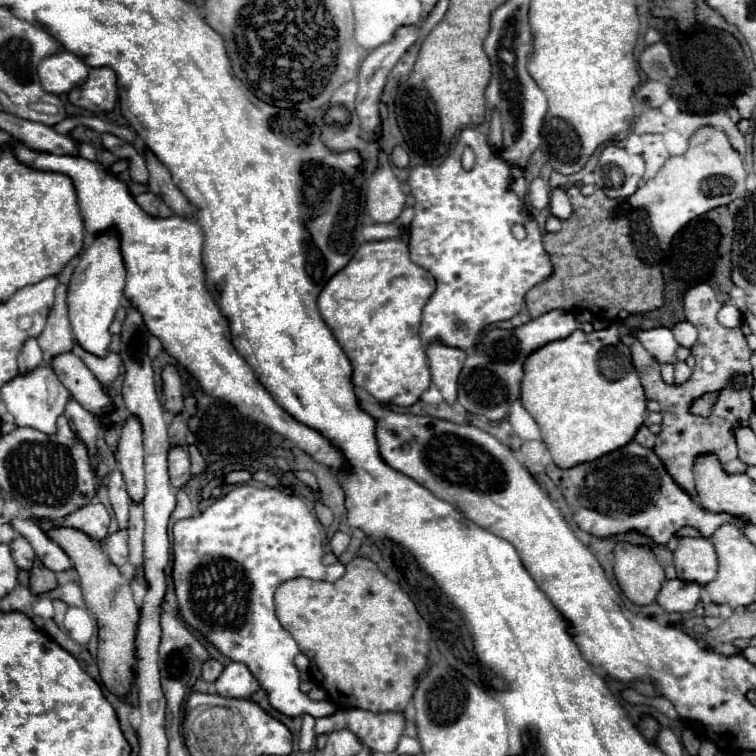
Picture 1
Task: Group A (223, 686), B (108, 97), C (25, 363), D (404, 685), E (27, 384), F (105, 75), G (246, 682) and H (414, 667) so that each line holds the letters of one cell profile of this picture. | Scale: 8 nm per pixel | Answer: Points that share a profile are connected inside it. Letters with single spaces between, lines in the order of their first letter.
A G
B F
C
D H
E

